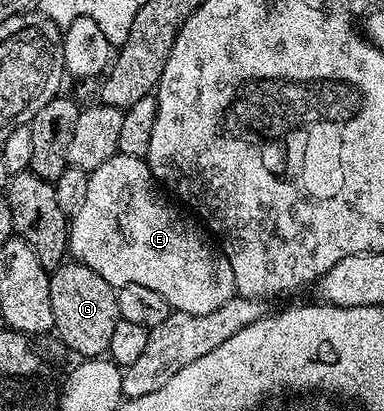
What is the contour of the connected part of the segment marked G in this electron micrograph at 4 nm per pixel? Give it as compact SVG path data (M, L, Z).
M64 261L50 272L50 296L54 331L62 343L78 357L102 357L109 352L112 332L116 329L118 292L100 273L92 273L88 265Z

